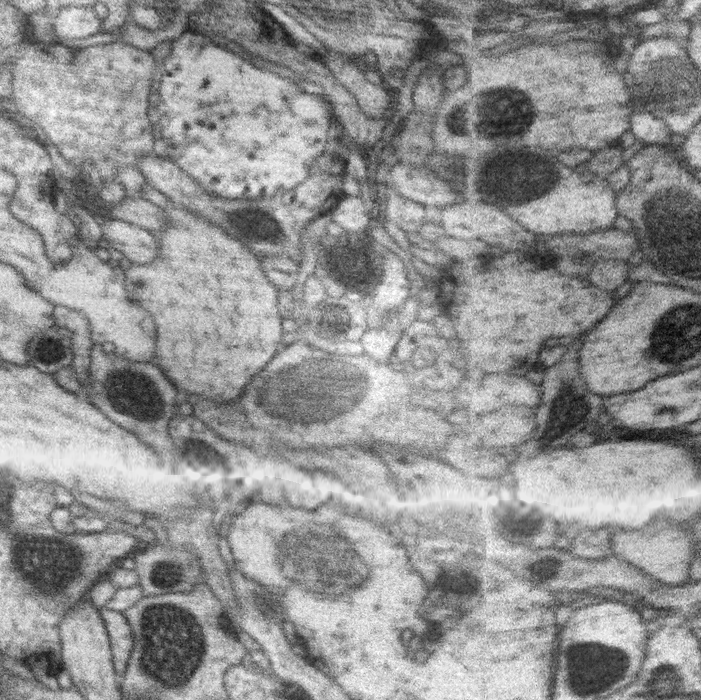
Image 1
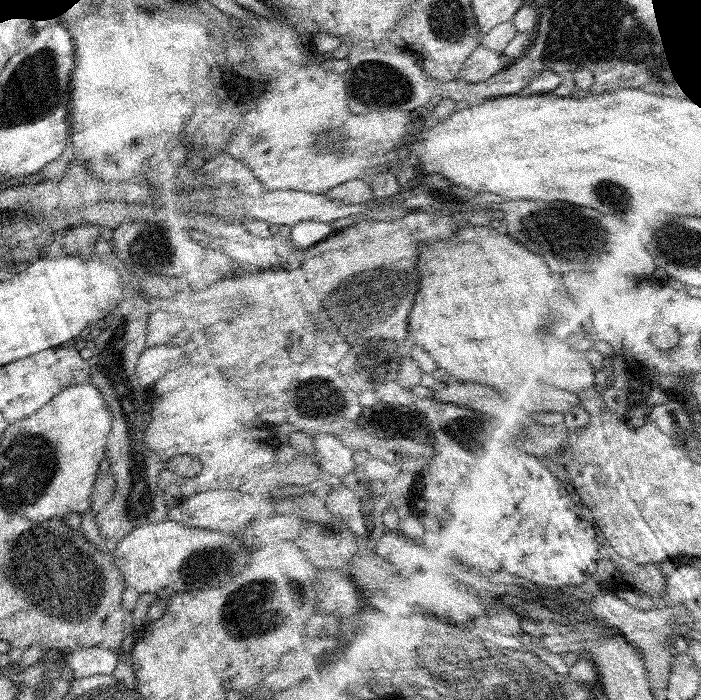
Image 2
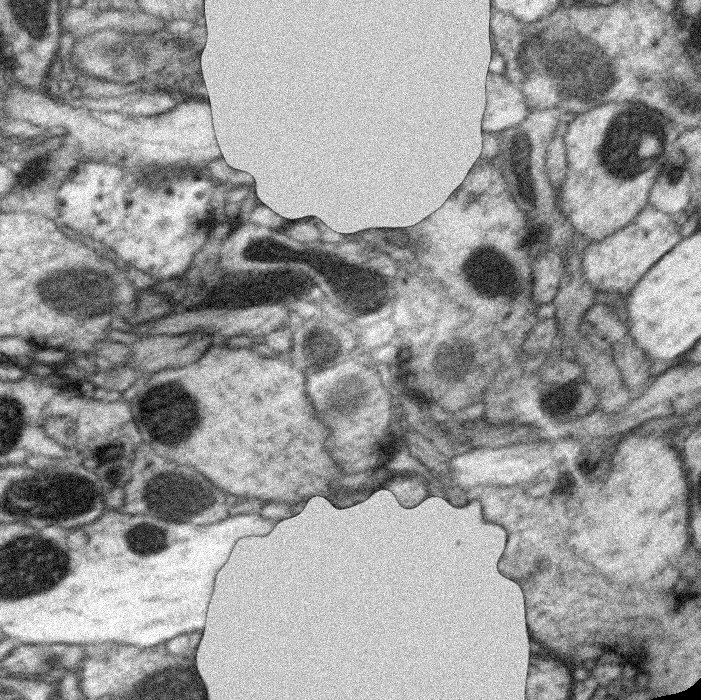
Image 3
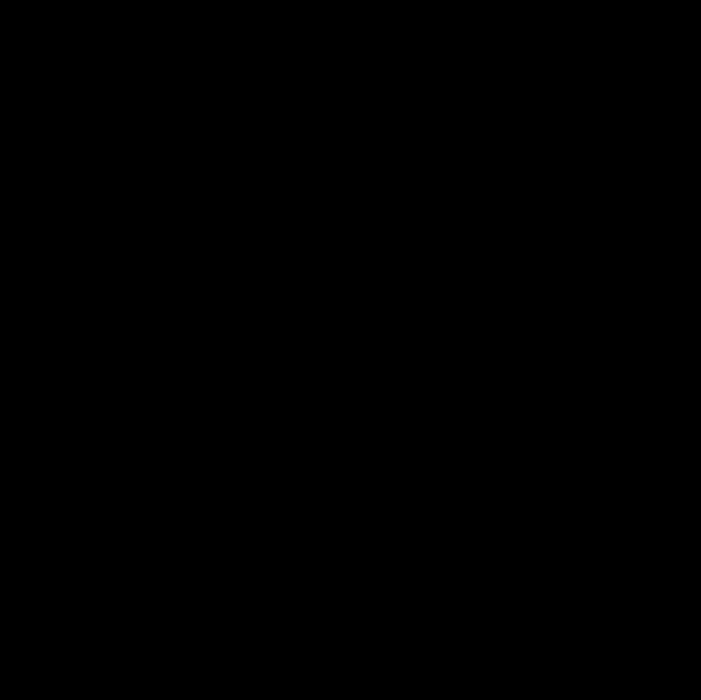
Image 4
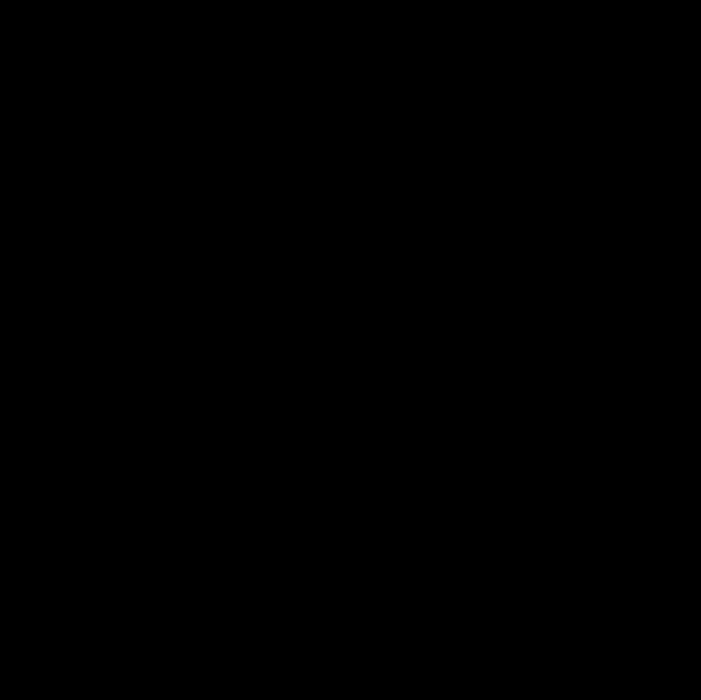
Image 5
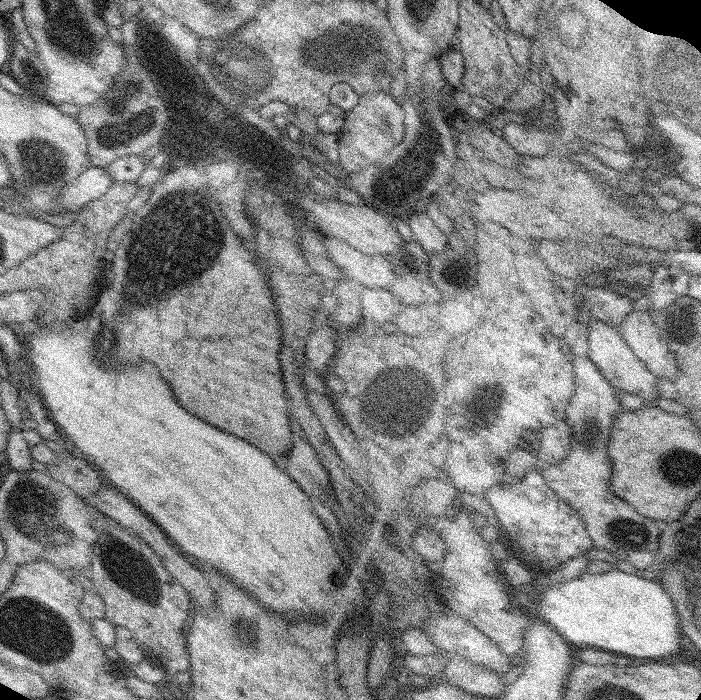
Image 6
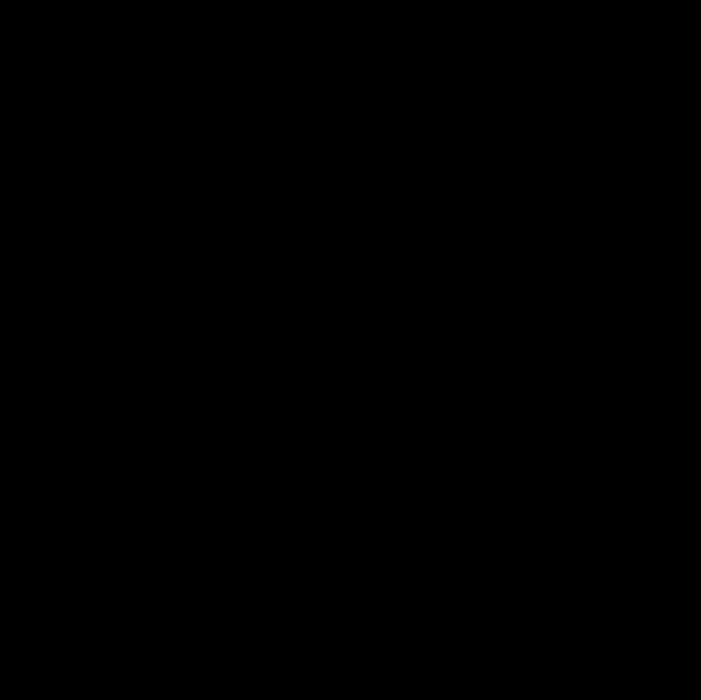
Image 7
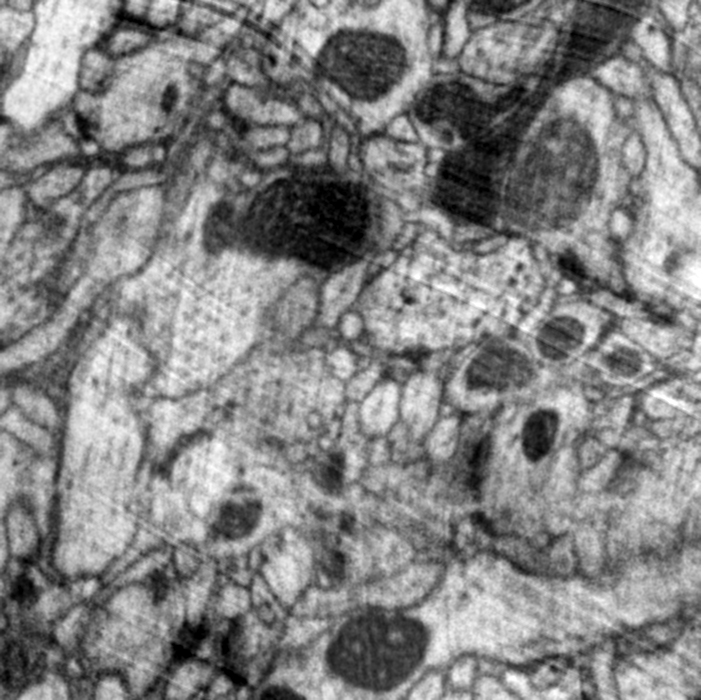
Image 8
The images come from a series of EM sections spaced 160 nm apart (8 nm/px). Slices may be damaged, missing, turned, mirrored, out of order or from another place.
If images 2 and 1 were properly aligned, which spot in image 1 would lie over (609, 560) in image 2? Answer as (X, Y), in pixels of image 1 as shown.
(158, 62)

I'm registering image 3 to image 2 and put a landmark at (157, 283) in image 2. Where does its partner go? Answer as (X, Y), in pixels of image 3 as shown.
(552, 374)

